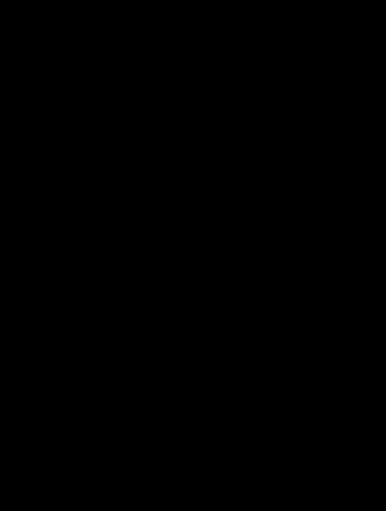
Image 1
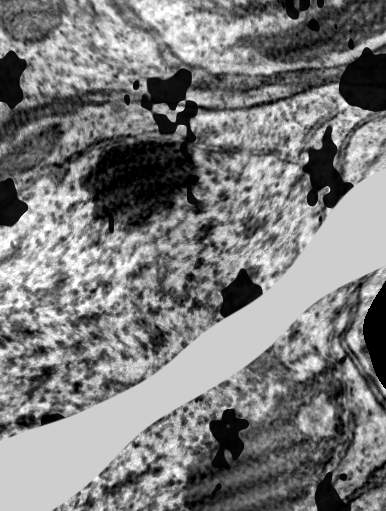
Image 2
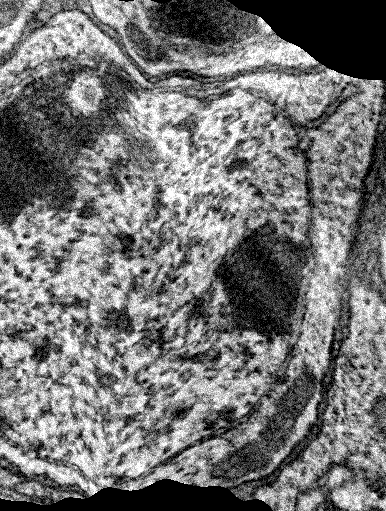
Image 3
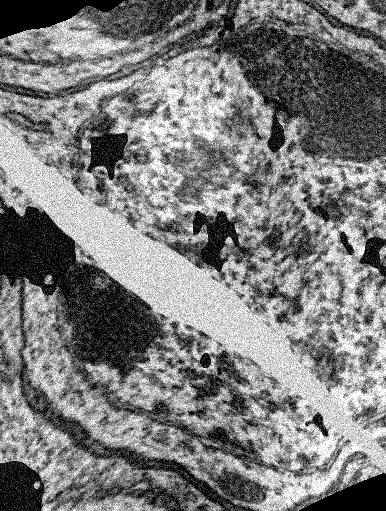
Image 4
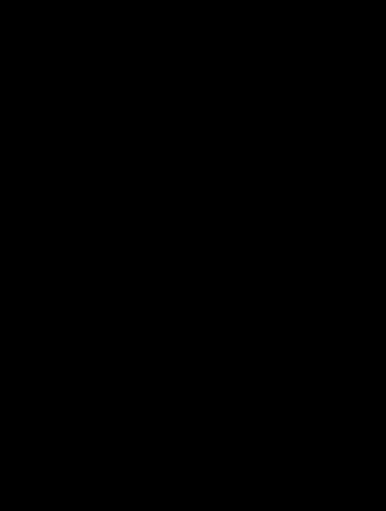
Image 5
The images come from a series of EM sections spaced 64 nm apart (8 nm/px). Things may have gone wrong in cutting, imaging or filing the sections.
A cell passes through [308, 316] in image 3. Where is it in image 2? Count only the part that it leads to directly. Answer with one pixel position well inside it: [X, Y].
[92, 304]

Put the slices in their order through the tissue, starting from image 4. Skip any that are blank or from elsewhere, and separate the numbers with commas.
4, 2, 3

